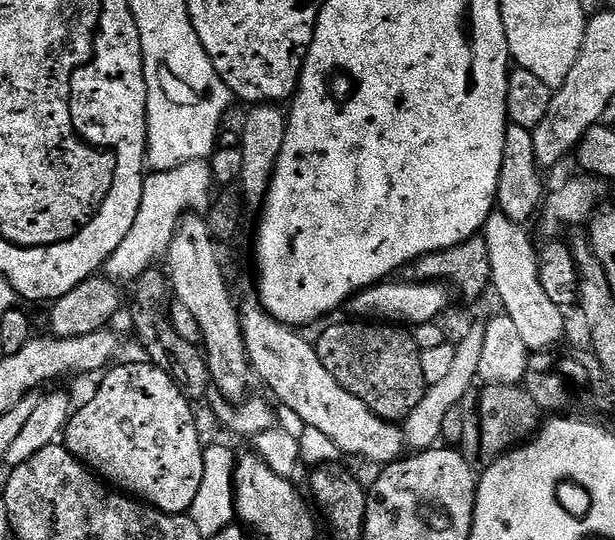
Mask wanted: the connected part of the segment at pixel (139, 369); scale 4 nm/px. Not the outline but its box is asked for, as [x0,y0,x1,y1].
[65,362,205,515]

